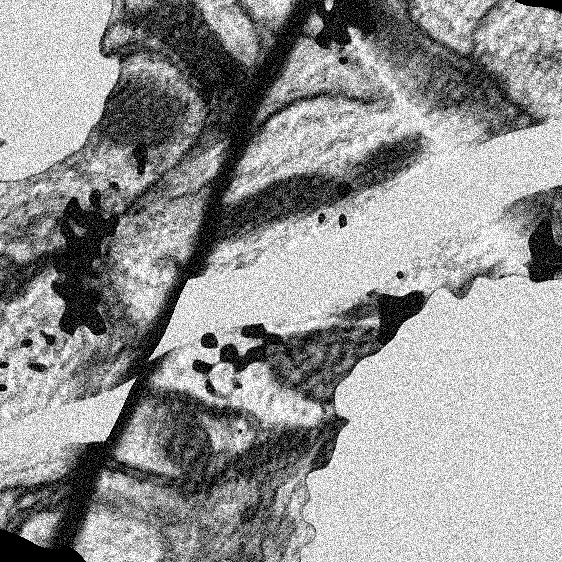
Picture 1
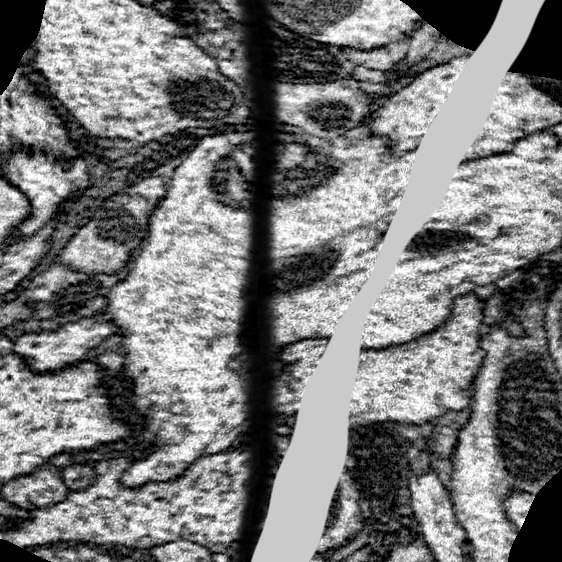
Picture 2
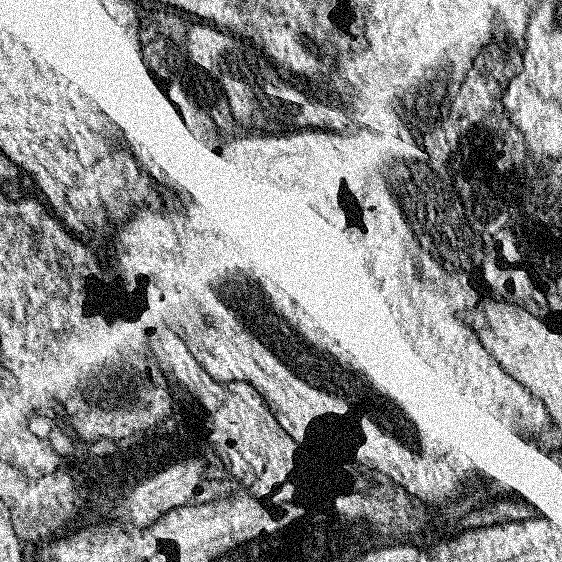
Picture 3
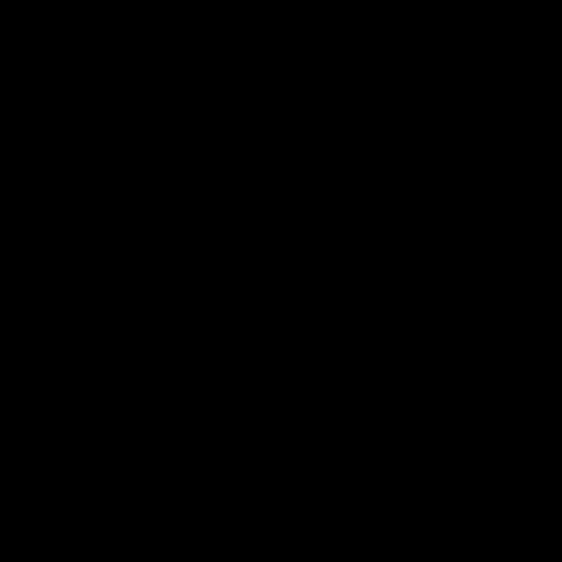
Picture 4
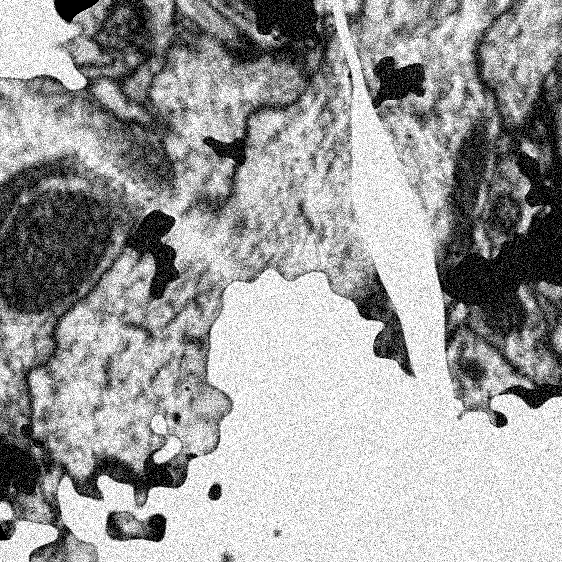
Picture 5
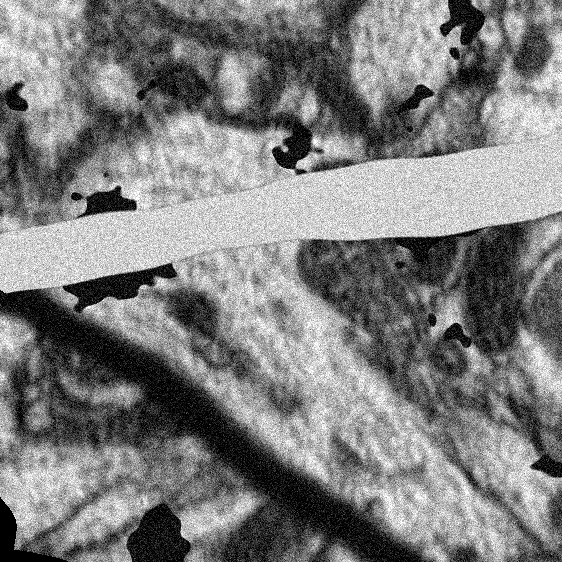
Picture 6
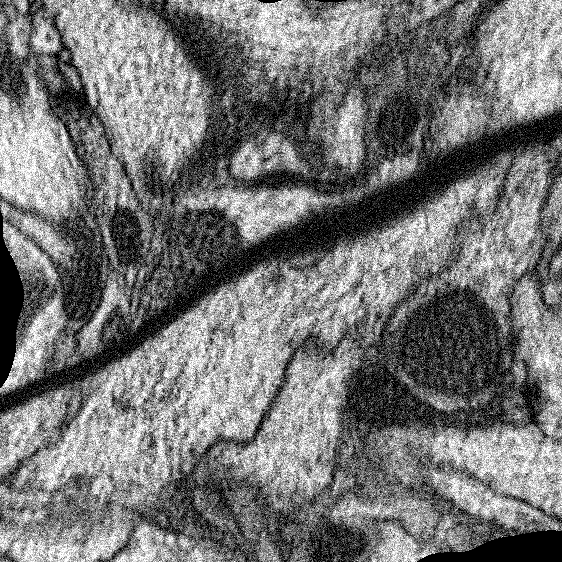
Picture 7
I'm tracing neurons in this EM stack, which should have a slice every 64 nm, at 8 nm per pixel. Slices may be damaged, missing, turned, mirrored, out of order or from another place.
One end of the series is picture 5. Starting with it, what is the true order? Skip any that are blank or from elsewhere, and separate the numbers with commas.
5, 7, 6, 2, 1, 3

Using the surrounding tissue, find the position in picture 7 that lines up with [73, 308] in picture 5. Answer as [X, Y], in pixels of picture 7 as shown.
[440, 274]

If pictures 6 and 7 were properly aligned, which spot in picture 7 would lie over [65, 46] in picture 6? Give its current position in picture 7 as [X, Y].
[491, 87]

